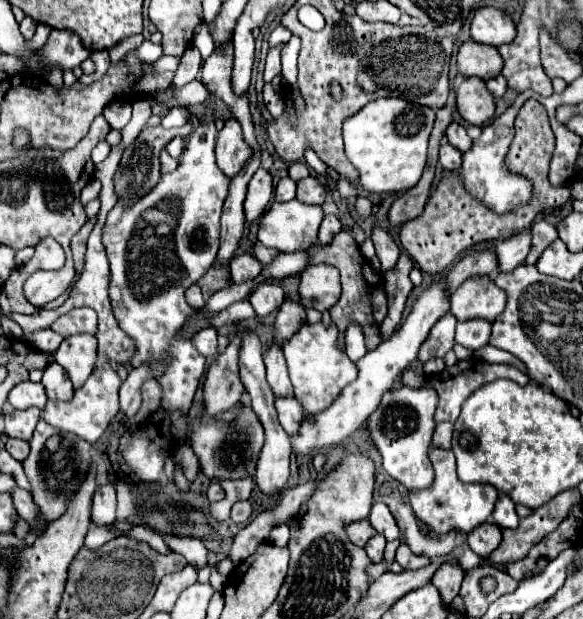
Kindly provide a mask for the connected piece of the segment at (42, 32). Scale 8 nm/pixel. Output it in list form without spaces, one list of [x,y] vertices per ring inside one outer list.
[[[38,24],[33,38],[27,43],[28,48],[31,50],[37,50],[41,48],[46,43],[50,32],[50,26],[45,24]]]

